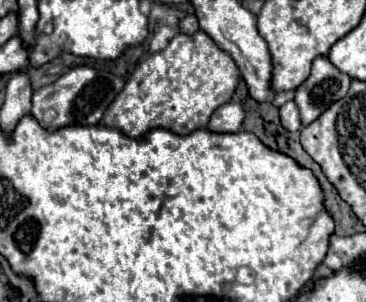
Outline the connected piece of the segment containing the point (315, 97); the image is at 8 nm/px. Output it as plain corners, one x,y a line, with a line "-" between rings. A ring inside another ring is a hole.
316,57
310,77
296,89
296,105
300,109
302,123
318,119
334,101
346,97
350,89
350,77
336,69
328,57

